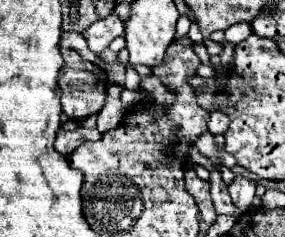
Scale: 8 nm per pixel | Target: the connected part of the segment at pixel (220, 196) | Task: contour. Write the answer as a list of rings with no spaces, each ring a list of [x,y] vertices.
[[[204,161],[202,165],[206,165],[206,169],[210,171],[210,187],[212,187],[212,203],[214,203],[214,209],[218,215],[234,215],[234,217],[240,217],[242,211],[232,205],[230,201],[230,195],[228,195],[228,187],[224,185],[220,173],[216,169],[212,169],[212,165],[208,161]]]

